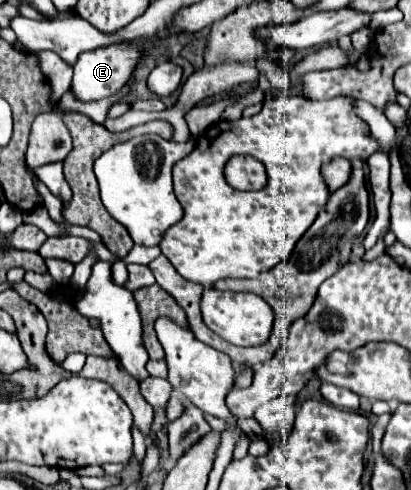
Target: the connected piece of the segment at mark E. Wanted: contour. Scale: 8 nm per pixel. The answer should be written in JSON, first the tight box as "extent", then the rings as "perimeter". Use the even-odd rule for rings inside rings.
{"extent":[71,40,151,102],"perimeter":[[[141,40],[135,44],[111,44],[105,48],[89,50],[79,56],[75,64],[75,74],[71,82],[71,92],[79,102],[95,102],[101,100],[103,96],[111,96],[113,92],[119,92],[123,84],[129,80],[133,66],[137,64],[139,56],[143,56],[151,48],[151,42]]]}

